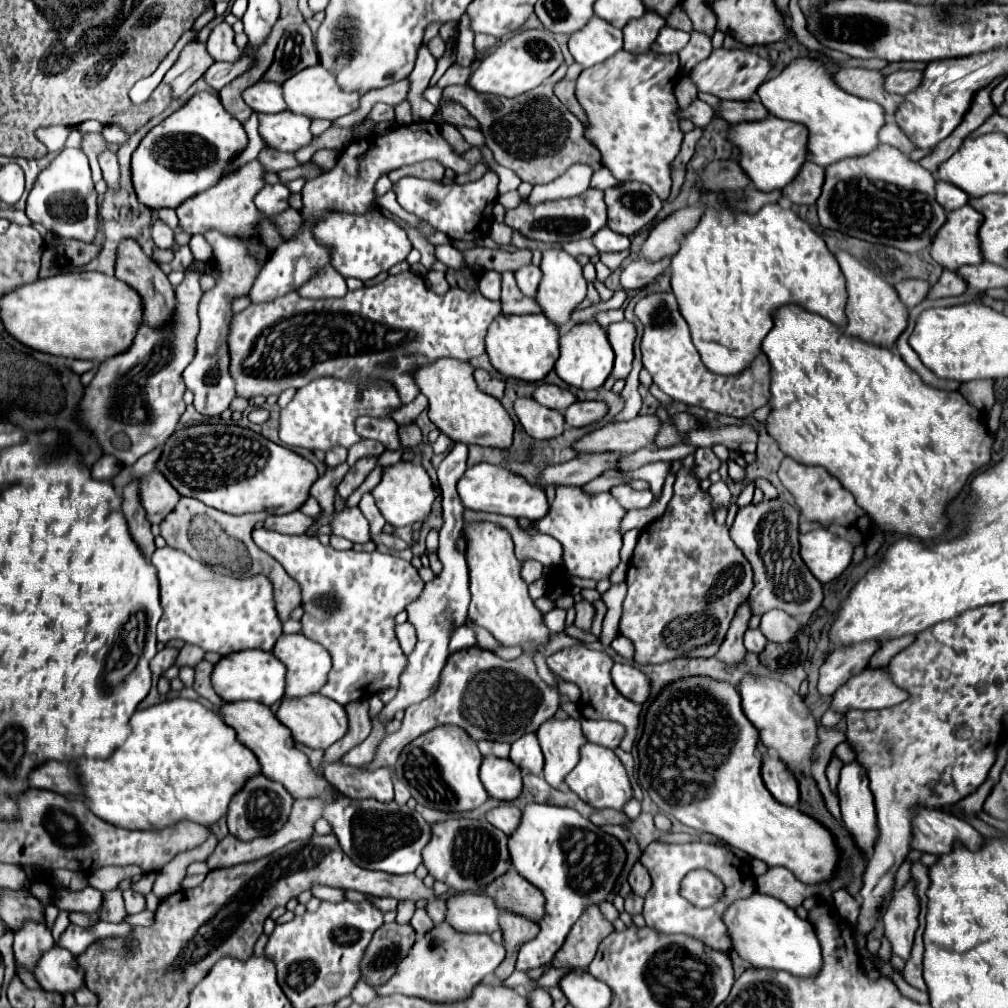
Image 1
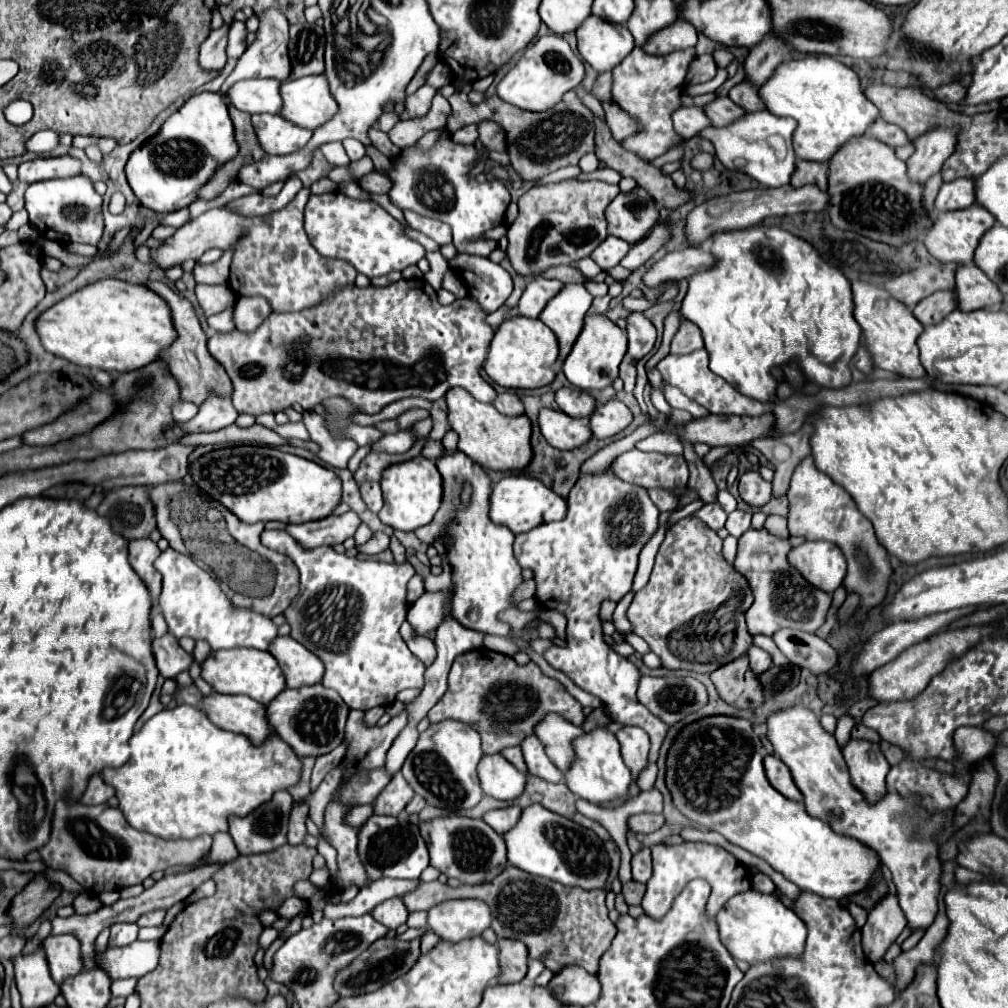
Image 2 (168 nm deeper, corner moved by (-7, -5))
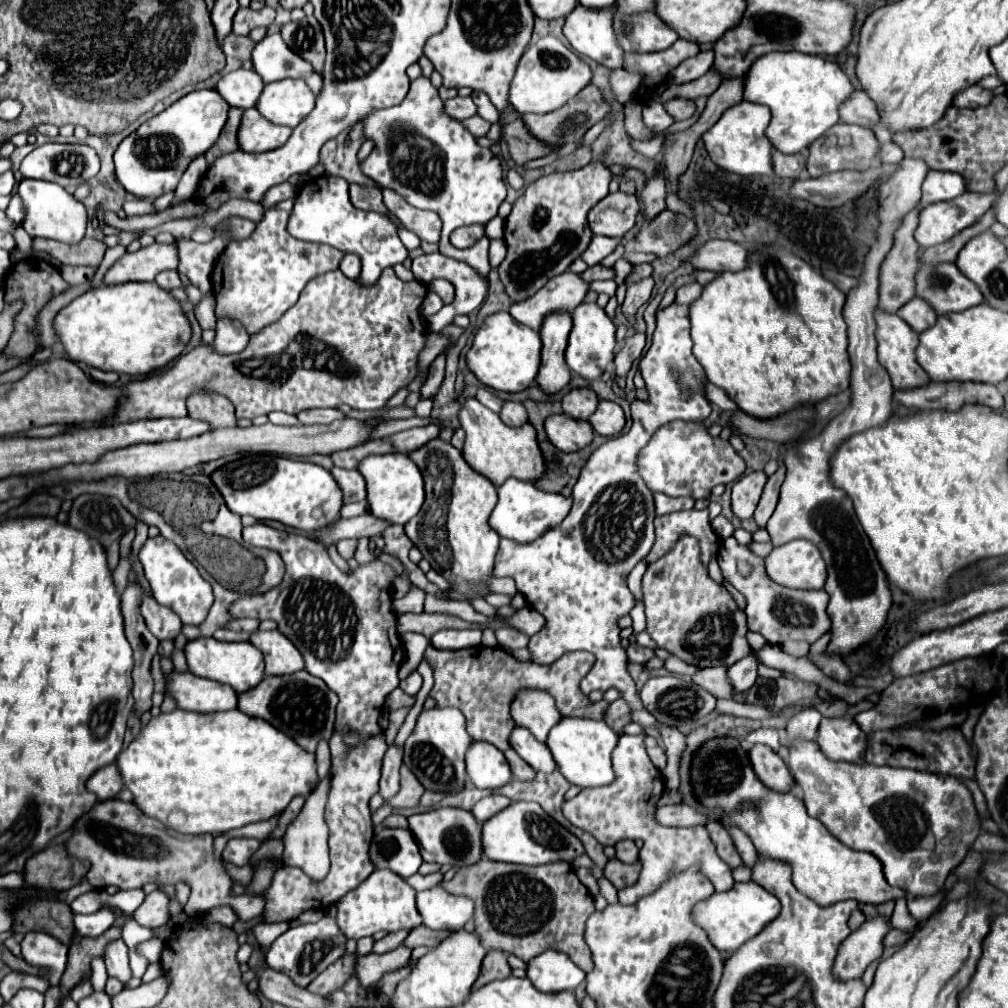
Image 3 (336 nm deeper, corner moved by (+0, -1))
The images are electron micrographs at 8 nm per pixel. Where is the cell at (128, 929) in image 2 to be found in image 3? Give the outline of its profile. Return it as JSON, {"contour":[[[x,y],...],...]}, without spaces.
{"contour":[[[116,940],[116,942],[110,942],[106,946],[104,962],[106,962],[108,976],[118,978],[126,986],[128,980],[132,978],[132,972],[130,972],[130,966],[128,966],[128,954],[126,954],[124,940]]]}

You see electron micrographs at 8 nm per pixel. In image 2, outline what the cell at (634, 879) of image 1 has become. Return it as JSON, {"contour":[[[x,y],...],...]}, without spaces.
{"contour":[[[643,848],[641,852],[637,852],[631,860],[631,868],[633,868],[633,880],[641,882],[641,884],[647,884],[649,878],[651,878],[651,872],[653,872],[651,850]]]}

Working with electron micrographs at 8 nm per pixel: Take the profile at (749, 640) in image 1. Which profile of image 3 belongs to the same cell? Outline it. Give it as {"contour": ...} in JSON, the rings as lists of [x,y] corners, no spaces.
{"contour":[[[746,656],[746,658],[738,660],[736,664],[732,664],[728,668],[728,678],[732,682],[732,688],[736,692],[748,690],[756,682],[756,676],[758,676],[756,670],[758,670],[758,664],[756,664],[754,656]]]}

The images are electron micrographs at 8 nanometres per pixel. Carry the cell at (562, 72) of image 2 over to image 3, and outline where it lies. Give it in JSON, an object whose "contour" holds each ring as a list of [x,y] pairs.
{"contour":[[[546,36],[536,44],[530,44],[520,58],[516,76],[510,84],[510,104],[518,114],[548,114],[558,110],[576,96],[576,92],[584,90],[592,80],[592,70],[586,62],[582,62],[572,50],[568,50],[558,38]]]}

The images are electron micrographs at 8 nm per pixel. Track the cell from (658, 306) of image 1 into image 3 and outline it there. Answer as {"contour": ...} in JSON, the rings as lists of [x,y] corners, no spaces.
{"contour":[[[706,384],[706,396],[708,396],[708,400],[710,400],[712,404],[720,406],[722,410],[736,410],[736,404],[726,396],[726,392],[720,390],[720,388],[714,386],[714,384]]]}

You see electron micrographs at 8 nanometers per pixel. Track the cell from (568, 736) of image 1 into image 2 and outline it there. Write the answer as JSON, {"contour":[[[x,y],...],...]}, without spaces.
{"contour":[[[547,714],[545,720],[541,724],[537,724],[535,734],[541,740],[541,744],[545,746],[545,752],[551,758],[551,762],[561,772],[567,772],[571,768],[571,764],[575,762],[573,742],[579,736],[583,736],[585,732],[579,726],[563,720],[559,714]]]}

